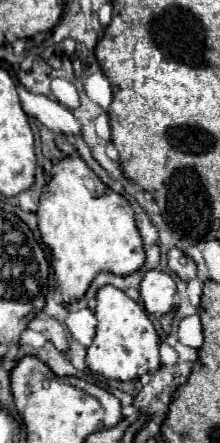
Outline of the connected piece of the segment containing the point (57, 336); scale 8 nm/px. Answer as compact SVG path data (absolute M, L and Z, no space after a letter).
M40 315L40 317L36 317L34 321L30 321L30 329L44 333L58 351L66 353L66 351L70 349L70 345L68 345L68 335L66 335L64 327L62 327L56 319L52 319L52 317L42 317L42 315Z

